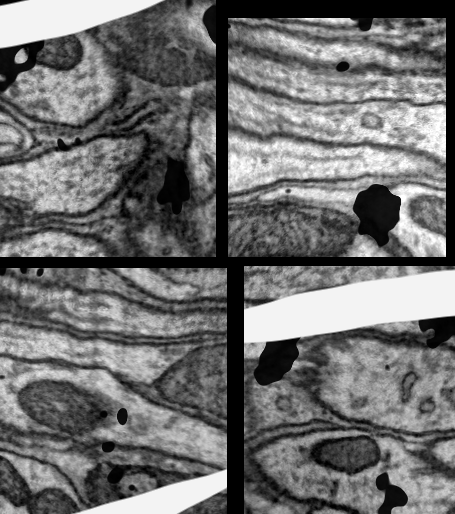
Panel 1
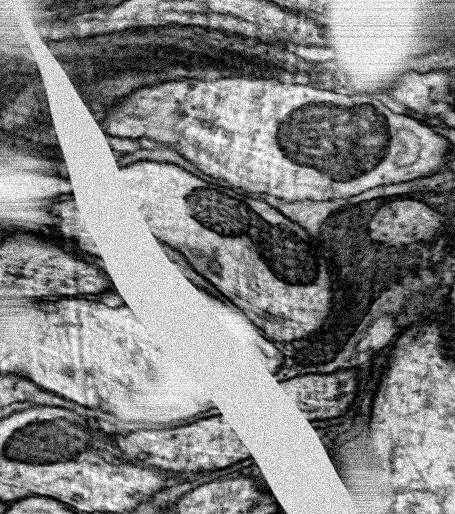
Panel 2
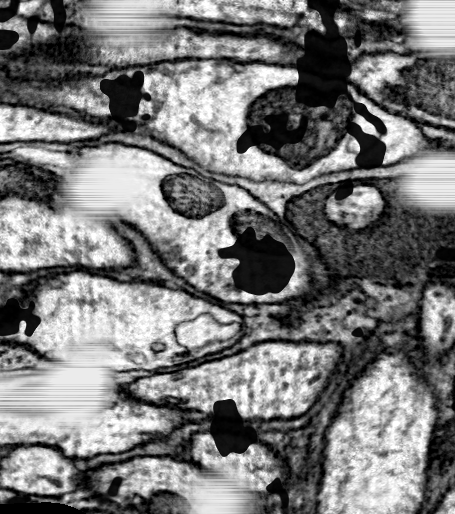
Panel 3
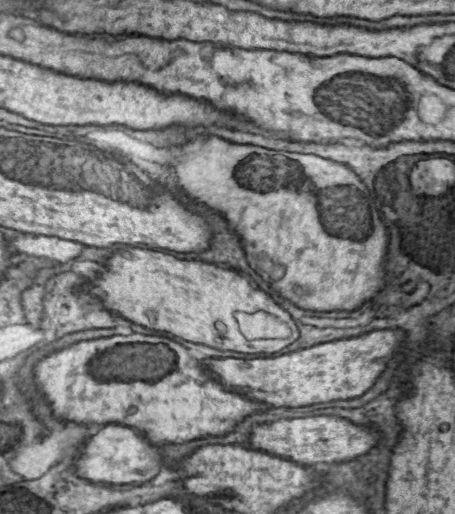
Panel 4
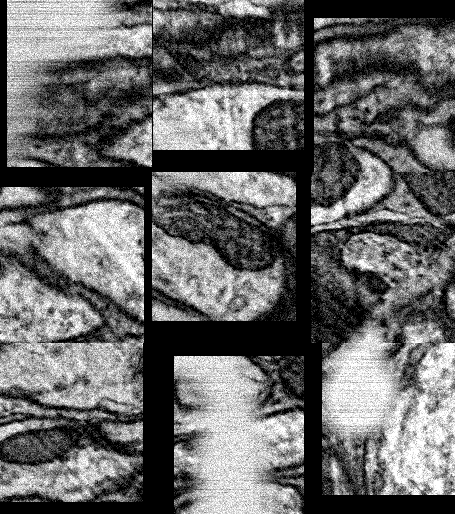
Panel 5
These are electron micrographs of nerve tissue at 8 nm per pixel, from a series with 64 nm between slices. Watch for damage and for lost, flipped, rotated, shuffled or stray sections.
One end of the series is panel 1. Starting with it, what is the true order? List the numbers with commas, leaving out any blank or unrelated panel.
1, 4, 3, 2, 5

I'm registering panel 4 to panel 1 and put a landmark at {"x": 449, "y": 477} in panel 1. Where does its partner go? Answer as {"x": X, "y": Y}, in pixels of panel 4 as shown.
{"x": 248, "y": 394}

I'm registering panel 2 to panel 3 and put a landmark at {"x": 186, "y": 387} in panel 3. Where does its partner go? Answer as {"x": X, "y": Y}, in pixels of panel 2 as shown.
{"x": 194, "y": 441}

